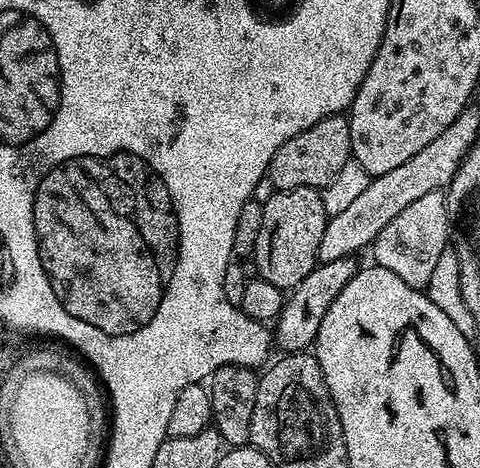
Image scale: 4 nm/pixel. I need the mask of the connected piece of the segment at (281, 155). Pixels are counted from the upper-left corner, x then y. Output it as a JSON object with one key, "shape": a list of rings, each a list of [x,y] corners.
{"shape":[[[343,114],[331,115],[318,125],[310,125],[298,137],[290,137],[274,153],[274,157],[268,166],[267,182],[278,191],[286,189],[298,189],[299,187],[314,187],[323,189],[338,177],[338,169],[346,165],[352,159],[352,146],[350,145],[350,125]]]}

